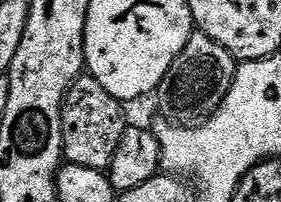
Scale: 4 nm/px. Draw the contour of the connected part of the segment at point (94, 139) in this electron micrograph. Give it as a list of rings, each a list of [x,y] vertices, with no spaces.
[[[85,73],[68,90],[66,100],[66,142],[64,159],[74,165],[104,171],[111,168],[118,145],[124,140],[124,111],[121,100],[115,99],[98,81]]]

